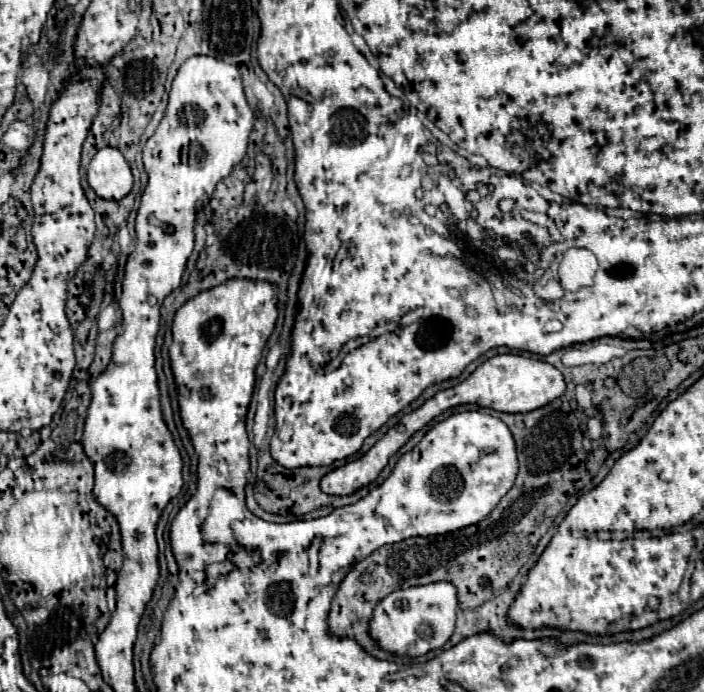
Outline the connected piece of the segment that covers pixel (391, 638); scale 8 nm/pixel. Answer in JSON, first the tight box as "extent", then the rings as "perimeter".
{"extent":[370,581,458,657],"perimeter":[[[450,581],[400,589],[382,599],[374,609],[374,617],[370,621],[370,635],[378,641],[378,645],[384,651],[418,657],[432,649],[442,647],[450,639],[450,635],[454,633],[456,609],[458,609],[456,587]]]}

